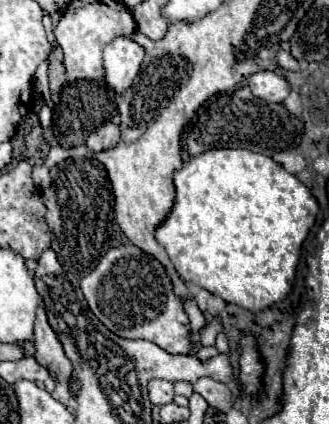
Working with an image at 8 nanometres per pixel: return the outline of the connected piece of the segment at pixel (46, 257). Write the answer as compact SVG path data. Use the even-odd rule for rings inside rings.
M51 248L41 254L39 266L37 266L33 276L65 276L65 272L63 272L61 264L57 262L57 256L55 256L55 252Z

